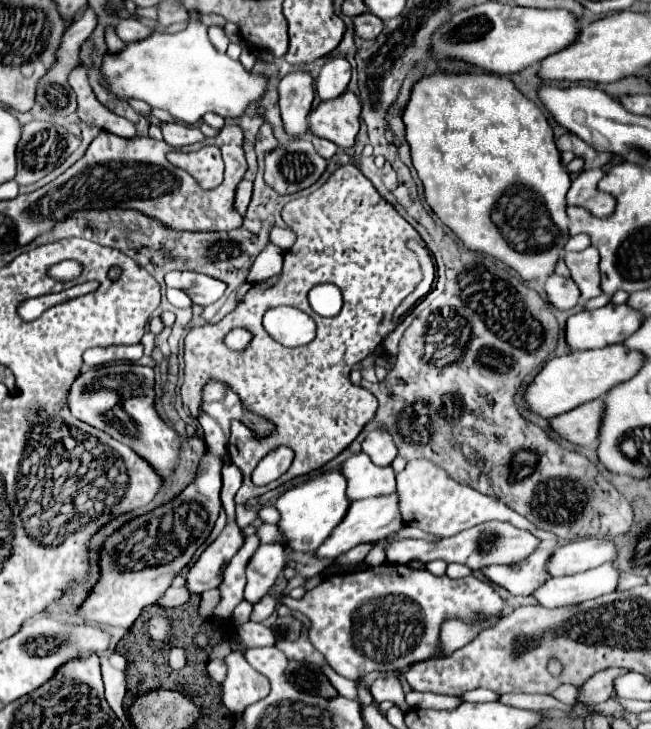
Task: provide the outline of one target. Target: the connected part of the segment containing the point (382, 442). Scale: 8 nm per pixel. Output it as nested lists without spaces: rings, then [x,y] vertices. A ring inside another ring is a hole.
[[[372,431],[362,441],[362,453],[366,453],[374,465],[388,467],[396,457],[396,447],[386,431]]]

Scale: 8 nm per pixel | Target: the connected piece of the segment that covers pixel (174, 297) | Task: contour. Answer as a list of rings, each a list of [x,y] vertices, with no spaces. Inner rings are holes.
[[[168,289],[166,297],[168,297],[168,301],[170,301],[174,307],[180,307],[180,309],[188,309],[188,307],[192,307],[190,297],[188,297],[184,291],[180,291],[180,289]]]

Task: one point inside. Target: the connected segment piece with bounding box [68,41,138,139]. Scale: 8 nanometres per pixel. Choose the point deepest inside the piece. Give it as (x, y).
(90, 112)

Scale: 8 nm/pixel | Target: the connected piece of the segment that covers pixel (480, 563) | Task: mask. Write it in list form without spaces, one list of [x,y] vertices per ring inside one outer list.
[[[488,521],[488,523],[480,523],[474,525],[472,529],[466,529],[454,537],[448,539],[440,539],[436,543],[428,543],[424,539],[408,539],[408,541],[398,541],[392,543],[390,547],[386,547],[386,561],[388,563],[408,563],[412,557],[420,559],[422,563],[434,561],[434,559],[442,559],[446,563],[462,563],[468,565],[472,571],[478,571],[486,565],[494,565],[494,563],[514,563],[514,561],[522,561],[522,557],[528,557],[538,545],[538,539],[522,529],[512,527],[510,523],[502,523],[502,521]]]

